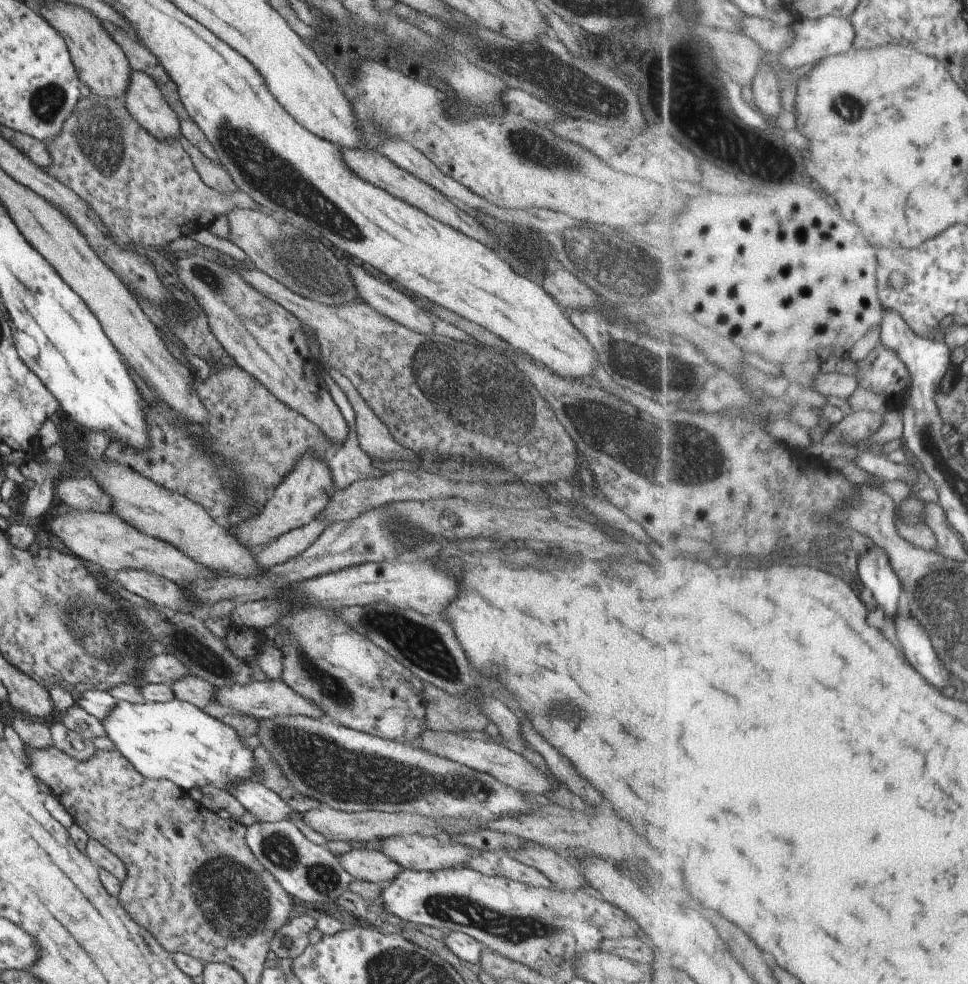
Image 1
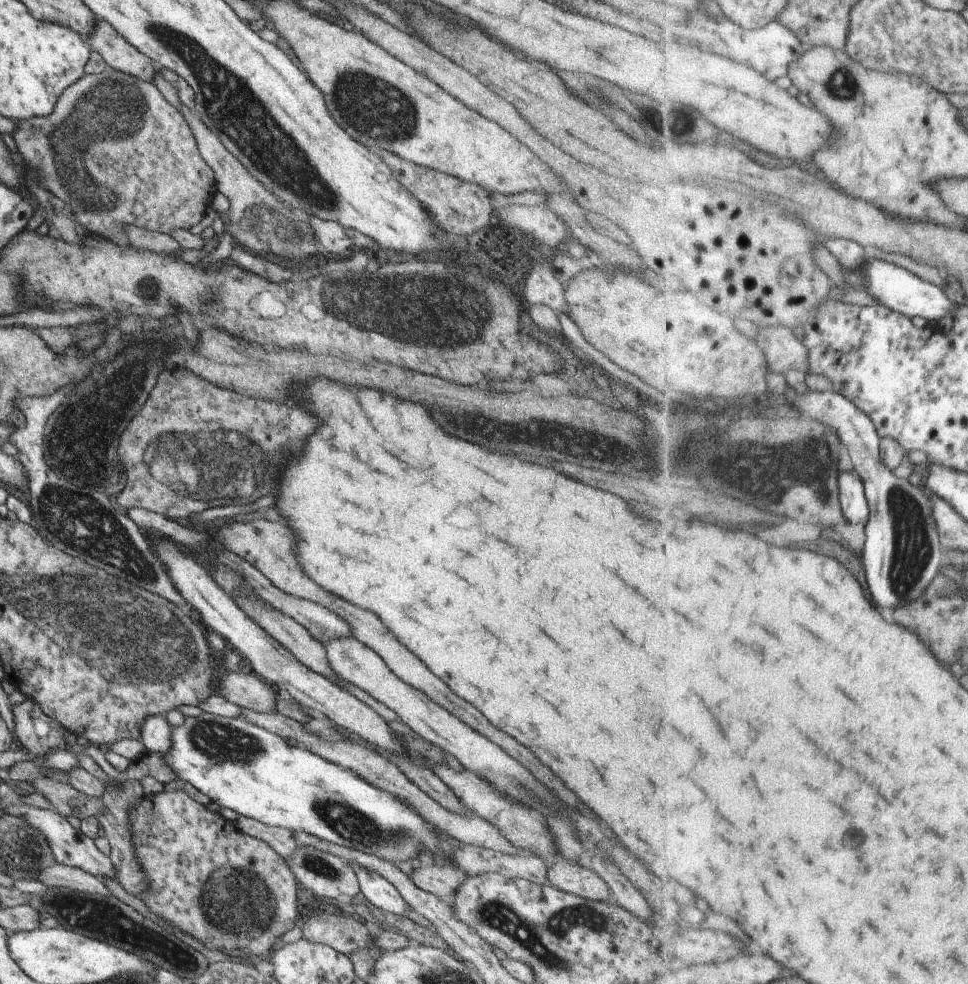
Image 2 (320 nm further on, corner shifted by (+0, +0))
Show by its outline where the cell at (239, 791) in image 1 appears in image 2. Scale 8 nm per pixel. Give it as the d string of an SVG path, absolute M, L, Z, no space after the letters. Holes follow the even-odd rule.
M354 863L349 864L354 870L360 891L373 906L402 917L406 914L406 910L411 909L387 880Z

